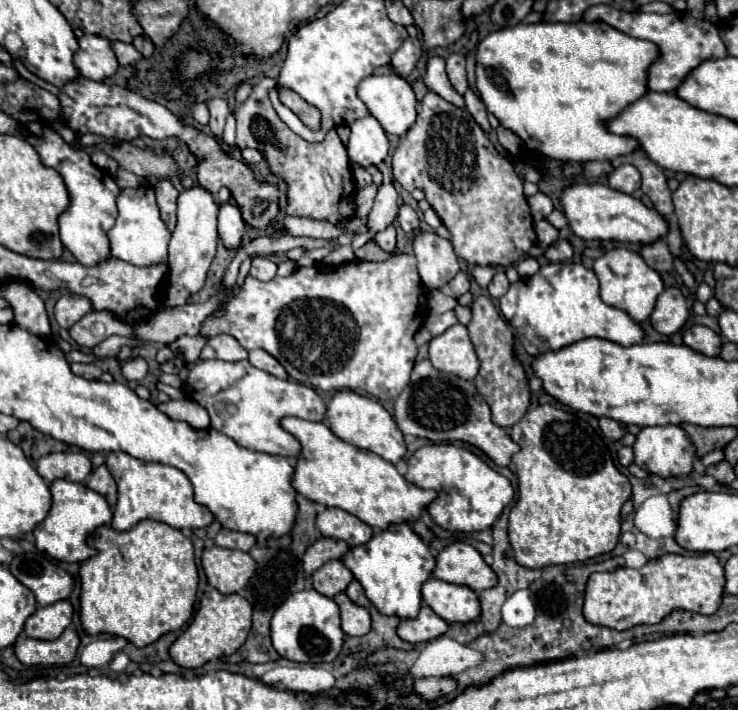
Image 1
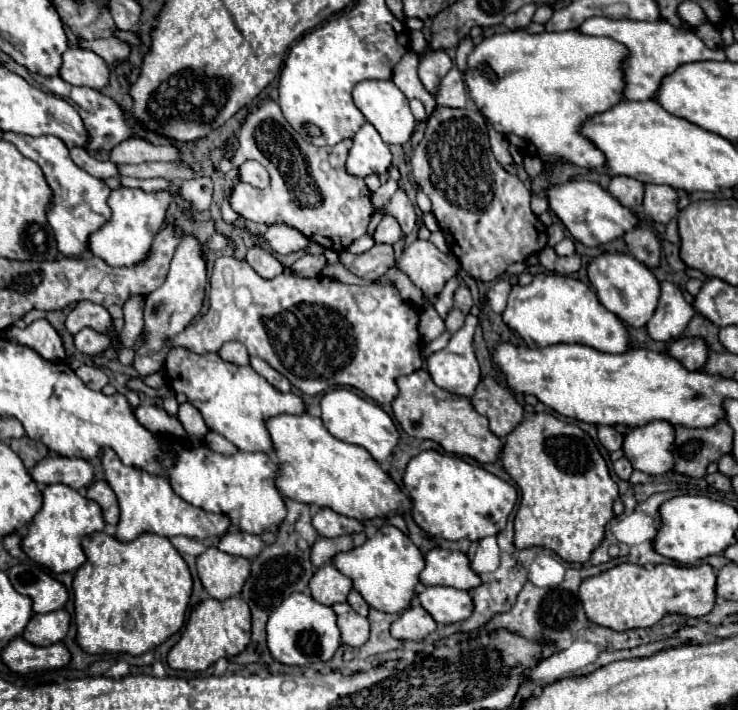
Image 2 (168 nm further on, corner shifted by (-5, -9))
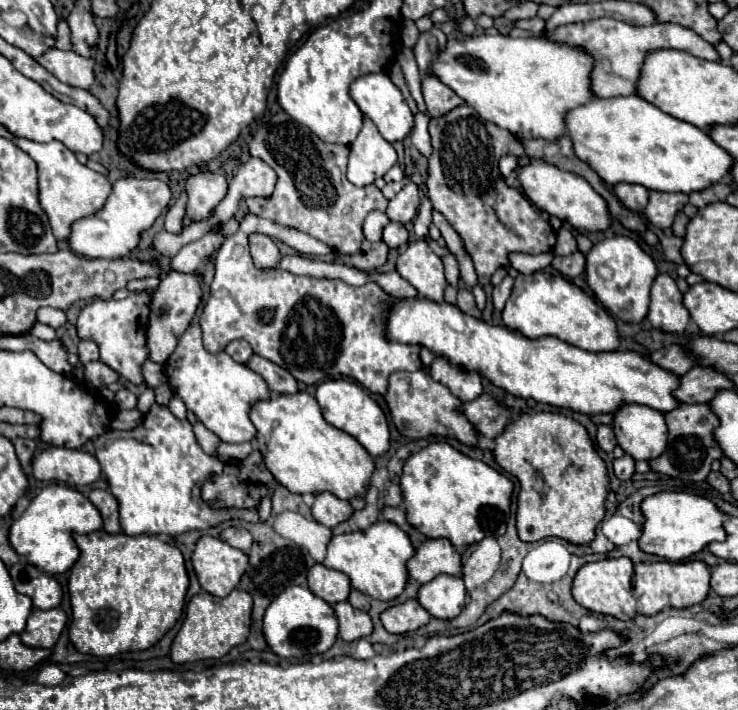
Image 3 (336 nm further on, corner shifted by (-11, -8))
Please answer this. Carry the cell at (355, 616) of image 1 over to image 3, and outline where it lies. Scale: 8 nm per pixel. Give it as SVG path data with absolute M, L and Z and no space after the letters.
M340 602L334 606L334 612L340 622L340 638L354 642L372 634L372 620L366 612L356 610L350 602Z

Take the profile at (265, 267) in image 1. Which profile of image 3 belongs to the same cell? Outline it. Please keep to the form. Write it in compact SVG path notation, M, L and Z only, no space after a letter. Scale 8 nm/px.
M264 234L250 236L250 256L252 256L256 268L276 268L282 258L274 240Z

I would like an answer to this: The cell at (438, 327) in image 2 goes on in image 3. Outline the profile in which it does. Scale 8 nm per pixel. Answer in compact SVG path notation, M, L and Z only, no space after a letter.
M424 240L410 242L404 252L400 252L396 270L402 278L406 278L426 300L444 302L444 264L442 258L436 256Z

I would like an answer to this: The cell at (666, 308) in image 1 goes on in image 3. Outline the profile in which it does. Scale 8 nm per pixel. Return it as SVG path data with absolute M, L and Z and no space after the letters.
M660 274L652 284L648 322L654 330L682 336L690 322L690 314L682 304L682 292L668 274Z

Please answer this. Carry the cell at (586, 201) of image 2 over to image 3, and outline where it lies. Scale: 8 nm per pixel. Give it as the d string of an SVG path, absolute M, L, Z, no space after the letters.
M530 160L530 164L520 170L520 182L528 200L532 200L538 208L546 210L548 214L568 222L576 230L604 232L612 222L606 200L582 176L564 172L552 164L544 164L544 160Z

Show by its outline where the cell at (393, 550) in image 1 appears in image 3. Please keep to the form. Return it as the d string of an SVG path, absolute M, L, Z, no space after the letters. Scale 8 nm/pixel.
M378 520L376 524L372 524L372 528L364 532L334 536L328 544L324 566L344 572L350 578L352 588L368 594L370 598L388 602L404 592L408 582L406 564L414 554L416 550L404 530L400 530L394 522Z

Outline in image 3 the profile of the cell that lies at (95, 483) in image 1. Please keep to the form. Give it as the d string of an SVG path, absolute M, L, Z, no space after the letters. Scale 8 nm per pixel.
M92 490L90 496L92 504L96 504L96 508L102 514L104 520L104 530L110 534L118 534L120 532L120 520L118 520L118 500L108 492L108 490Z

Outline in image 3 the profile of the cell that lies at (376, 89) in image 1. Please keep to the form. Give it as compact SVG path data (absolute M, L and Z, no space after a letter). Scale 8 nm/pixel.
M368 74L368 76L354 80L350 86L350 96L358 104L358 108L378 126L380 134L388 142L402 142L414 128L414 116L402 96L402 92L394 86L394 82L390 80L388 74Z

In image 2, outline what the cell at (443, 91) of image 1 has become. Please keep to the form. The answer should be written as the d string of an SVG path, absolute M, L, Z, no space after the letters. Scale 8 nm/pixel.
M426 47L426 51L420 55L420 63L418 63L418 77L424 83L424 87L430 93L436 93L438 89L438 81L452 69L452 61L446 55L446 51L442 49L430 49Z

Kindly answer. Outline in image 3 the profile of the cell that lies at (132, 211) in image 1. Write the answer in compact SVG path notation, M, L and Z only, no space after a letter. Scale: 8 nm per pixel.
M134 176L118 178L112 186L112 194L108 196L104 210L84 220L78 220L72 226L68 244L76 254L82 254L88 258L106 258L106 260L124 258L140 244L142 232L152 228L156 218L168 208L170 200L172 200L172 192L168 184L162 180L134 178Z

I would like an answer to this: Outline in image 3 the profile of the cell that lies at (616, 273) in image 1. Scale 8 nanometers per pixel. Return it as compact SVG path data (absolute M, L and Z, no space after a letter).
M626 236L606 238L586 254L586 280L602 306L626 322L642 322L648 314L652 280L658 276L654 260Z

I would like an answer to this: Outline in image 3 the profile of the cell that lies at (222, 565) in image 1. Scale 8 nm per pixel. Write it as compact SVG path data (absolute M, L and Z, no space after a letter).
M202 536L196 542L192 564L200 586L206 592L224 598L238 586L248 568L248 556L218 538Z

